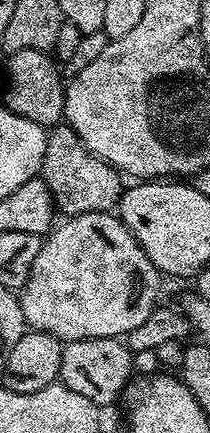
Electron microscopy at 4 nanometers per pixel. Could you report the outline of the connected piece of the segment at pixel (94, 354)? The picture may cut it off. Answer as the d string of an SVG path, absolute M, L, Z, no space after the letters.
M88 338L64 343L60 385L87 396L97 407L106 408L124 395L133 374L135 354L121 338Z

